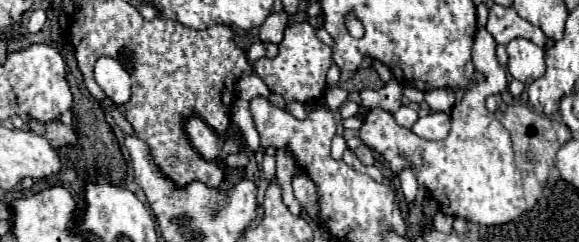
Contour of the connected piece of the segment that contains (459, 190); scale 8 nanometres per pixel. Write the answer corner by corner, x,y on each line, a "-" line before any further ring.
484,28
476,34
472,60
476,70
484,72
486,80
470,86
462,100
454,104
452,130
444,140
420,140
410,128
398,126
394,116
382,108
368,110
360,132
366,132
366,146
382,152
394,174
404,168
412,168
418,186
430,192
430,198
440,204
440,212
474,224
500,226
516,220
526,210
526,202
522,194
522,174
514,164
510,134
486,108
486,98
506,90
508,82
506,70
496,60
496,40

